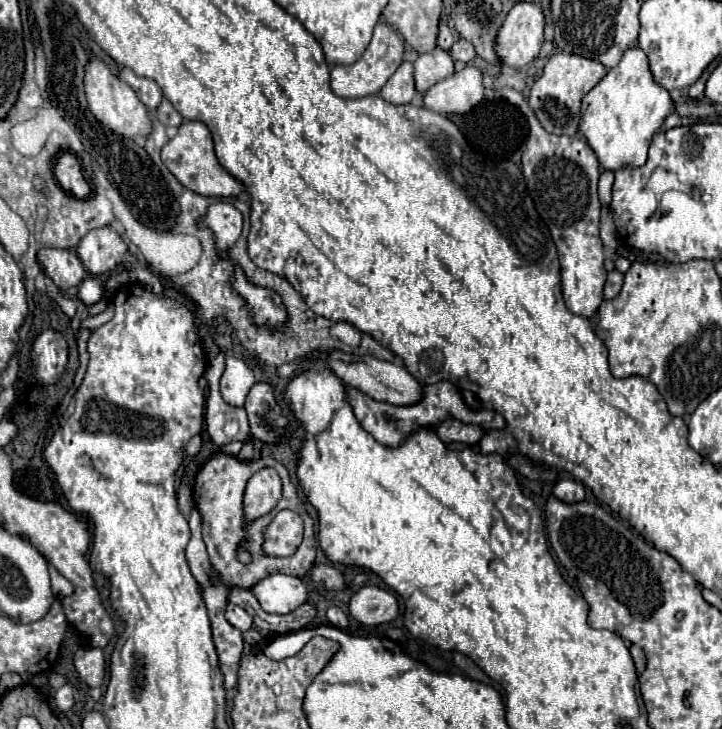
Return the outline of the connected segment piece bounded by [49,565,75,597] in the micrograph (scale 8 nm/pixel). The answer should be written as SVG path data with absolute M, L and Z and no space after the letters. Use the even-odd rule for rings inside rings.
M49 565L49 573L51 573L51 585L53 585L53 593L57 595L61 595L61 597L69 597L69 595L73 595L73 585L63 577L63 575L59 575L57 573L57 569L55 567L51 567Z

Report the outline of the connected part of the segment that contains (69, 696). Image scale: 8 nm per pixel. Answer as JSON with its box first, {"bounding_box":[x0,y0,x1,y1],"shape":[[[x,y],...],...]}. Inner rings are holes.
{"bounding_box":[55,685,73,711],"shape":[[[63,685],[57,693],[55,693],[55,703],[61,711],[67,711],[73,707],[73,689],[71,685]]]}

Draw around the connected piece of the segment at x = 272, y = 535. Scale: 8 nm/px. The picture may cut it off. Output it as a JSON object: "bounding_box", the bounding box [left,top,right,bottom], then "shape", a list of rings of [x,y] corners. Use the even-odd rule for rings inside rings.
{"bounding_box":[263,509,303,557],"shape":[[[285,509],[263,531],[263,551],[269,557],[293,555],[303,537],[303,521],[297,513]]]}

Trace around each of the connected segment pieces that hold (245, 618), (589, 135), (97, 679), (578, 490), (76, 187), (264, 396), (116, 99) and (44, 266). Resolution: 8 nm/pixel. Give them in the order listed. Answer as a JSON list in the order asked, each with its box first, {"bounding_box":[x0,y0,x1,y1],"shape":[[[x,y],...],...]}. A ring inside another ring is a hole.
[{"bounding_box":[225,603,253,631],"shape":[[[233,603],[227,605],[227,609],[225,609],[225,617],[227,617],[227,621],[229,621],[233,627],[237,627],[239,631],[249,631],[249,629],[253,627],[253,619],[251,619],[251,615],[249,615],[245,609],[241,609],[241,607],[233,605]]]},{"bounding_box":[579,47,675,169],"shape":[[[629,47],[621,61],[587,93],[581,109],[579,133],[587,139],[599,163],[605,169],[621,169],[623,165],[641,167],[647,161],[647,151],[655,131],[661,129],[665,117],[675,109],[669,91],[661,87],[651,73],[649,57],[641,47]]]},{"bounding_box":[73,647,105,687],"shape":[[[81,647],[73,655],[75,669],[79,677],[89,685],[89,687],[99,687],[105,677],[105,657],[103,651],[97,647]]]},{"bounding_box":[553,479,585,503],"shape":[[[563,479],[553,487],[553,495],[563,503],[579,503],[585,499],[585,489],[575,479]]]},{"bounding_box":[55,153,91,197],"shape":[[[61,153],[55,159],[55,179],[63,187],[63,191],[71,193],[73,197],[87,197],[91,193],[91,185],[87,185],[87,179],[83,177],[81,165],[73,153]]]},{"bounding_box":[245,381,287,443],"shape":[[[265,381],[253,385],[245,401],[251,435],[263,443],[275,443],[285,433],[287,419],[273,397],[273,387]]]},{"bounding_box":[85,55,151,137],"shape":[[[89,55],[89,61],[85,65],[85,93],[91,113],[97,117],[99,123],[107,125],[111,131],[123,135],[123,137],[147,137],[151,133],[151,123],[147,117],[147,107],[139,101],[137,93],[123,83],[117,75],[111,73],[111,69],[95,55]]]},{"bounding_box":[37,247,87,291],"shape":[[[43,247],[43,249],[37,251],[37,263],[41,265],[41,271],[61,291],[67,291],[69,287],[79,285],[83,281],[83,277],[87,275],[79,257],[73,251],[67,251],[67,249]]]}]

